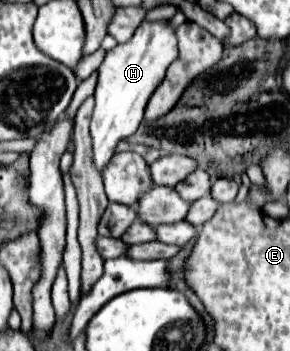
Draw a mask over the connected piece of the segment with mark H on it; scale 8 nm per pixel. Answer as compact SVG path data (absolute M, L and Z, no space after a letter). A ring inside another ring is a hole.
M166 20L142 22L130 42L118 44L110 52L106 52L104 62L98 68L98 84L94 92L96 106L90 124L92 158L98 172L102 172L108 166L110 158L116 154L118 142L122 142L138 130L148 98L158 88L166 74L166 68L176 60L176 56L178 48L174 28L170 28Z

